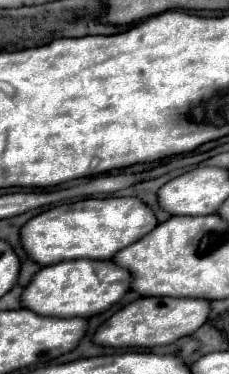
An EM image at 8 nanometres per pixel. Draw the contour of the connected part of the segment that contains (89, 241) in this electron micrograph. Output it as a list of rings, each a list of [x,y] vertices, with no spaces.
[[[86,198],[62,204],[34,216],[20,228],[20,242],[26,256],[38,266],[52,266],[62,260],[110,260],[122,248],[156,228],[152,210],[138,198]]]

